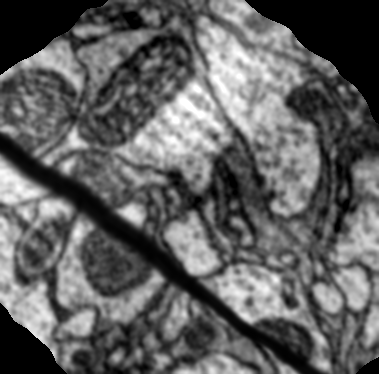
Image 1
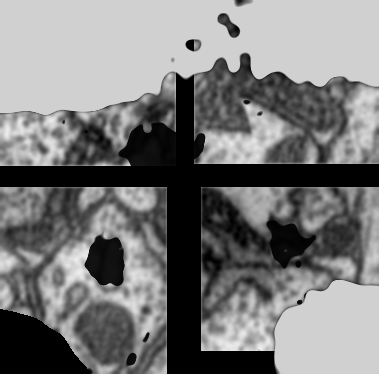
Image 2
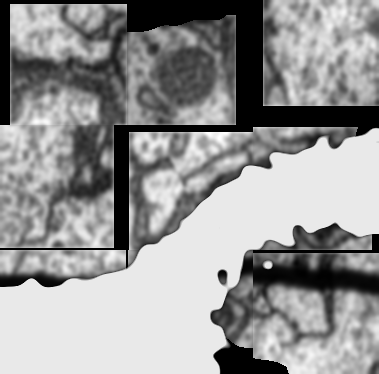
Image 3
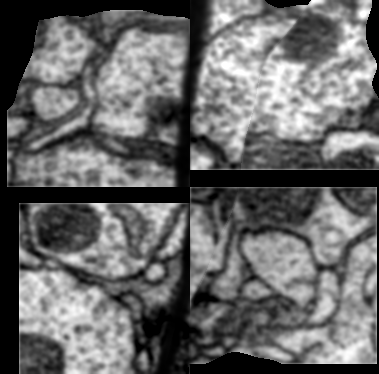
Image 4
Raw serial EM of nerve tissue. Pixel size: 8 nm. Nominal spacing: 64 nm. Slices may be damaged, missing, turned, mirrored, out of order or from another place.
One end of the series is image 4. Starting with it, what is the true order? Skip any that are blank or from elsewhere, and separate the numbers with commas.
4, 3, 2, 1

